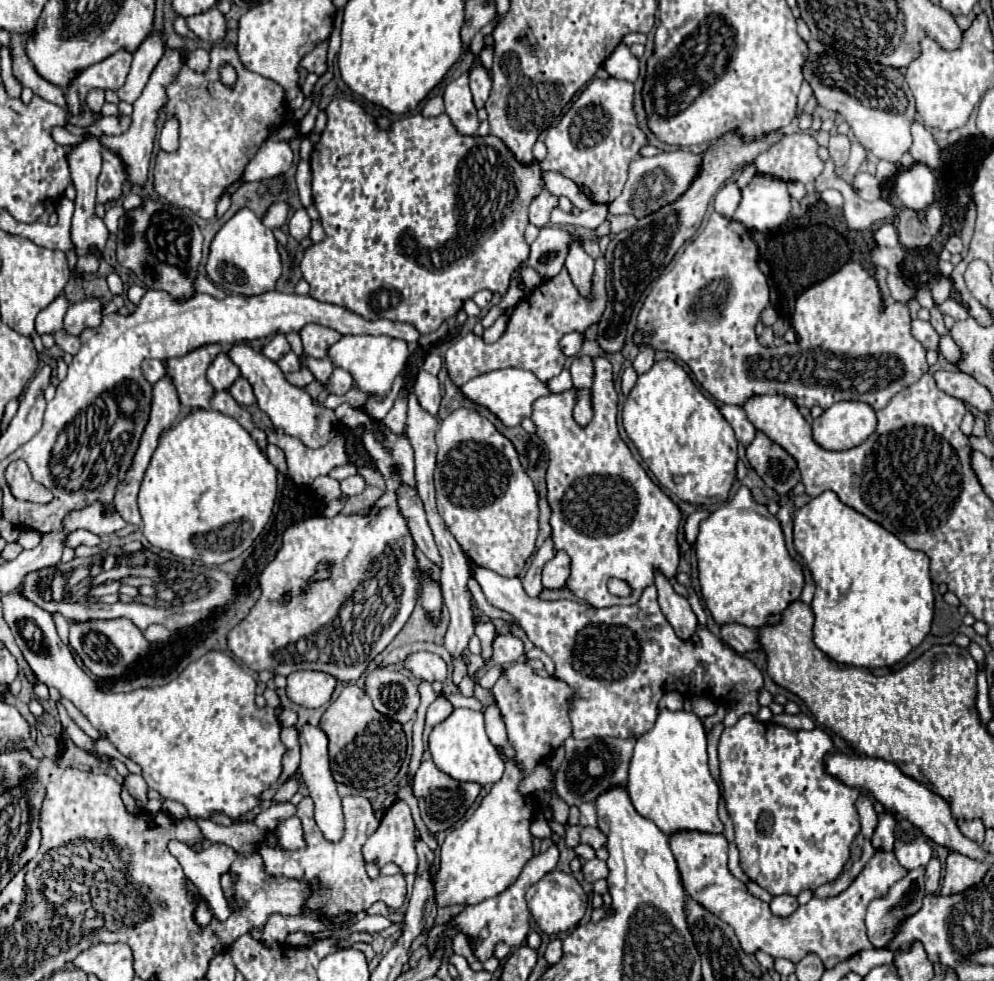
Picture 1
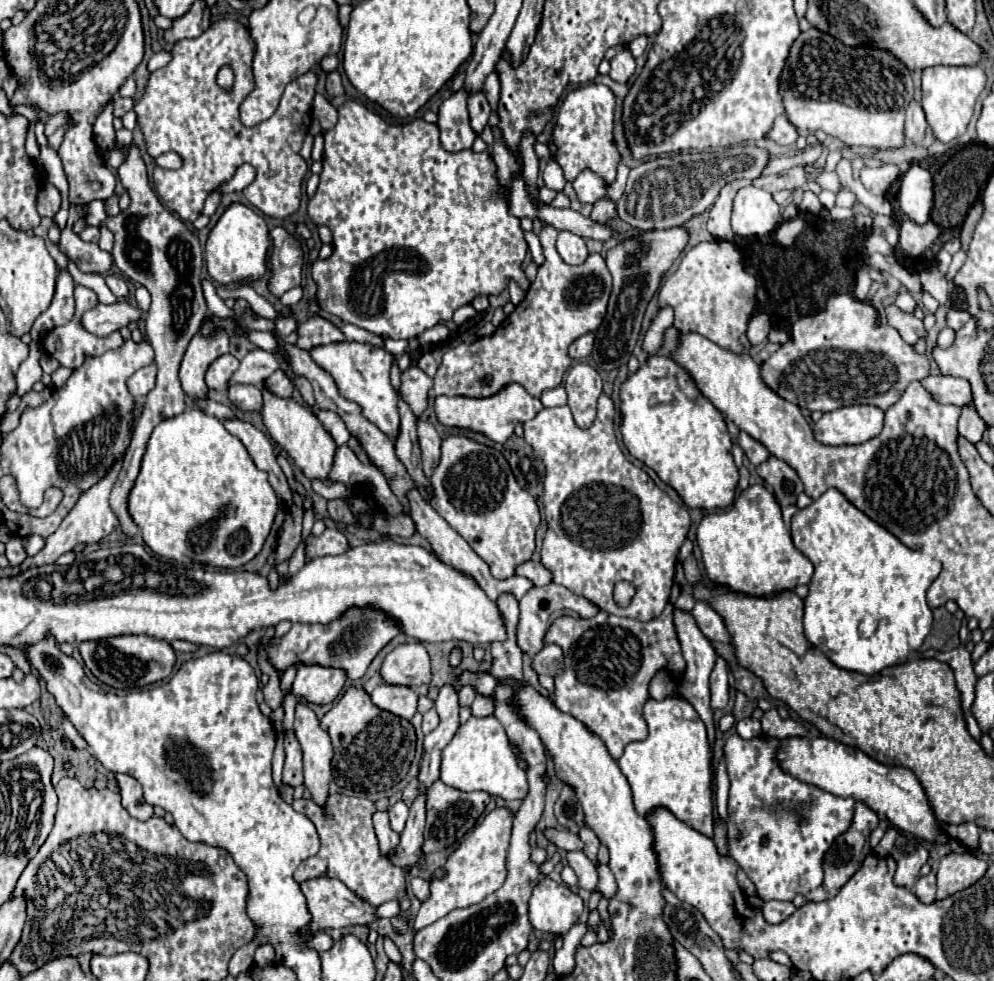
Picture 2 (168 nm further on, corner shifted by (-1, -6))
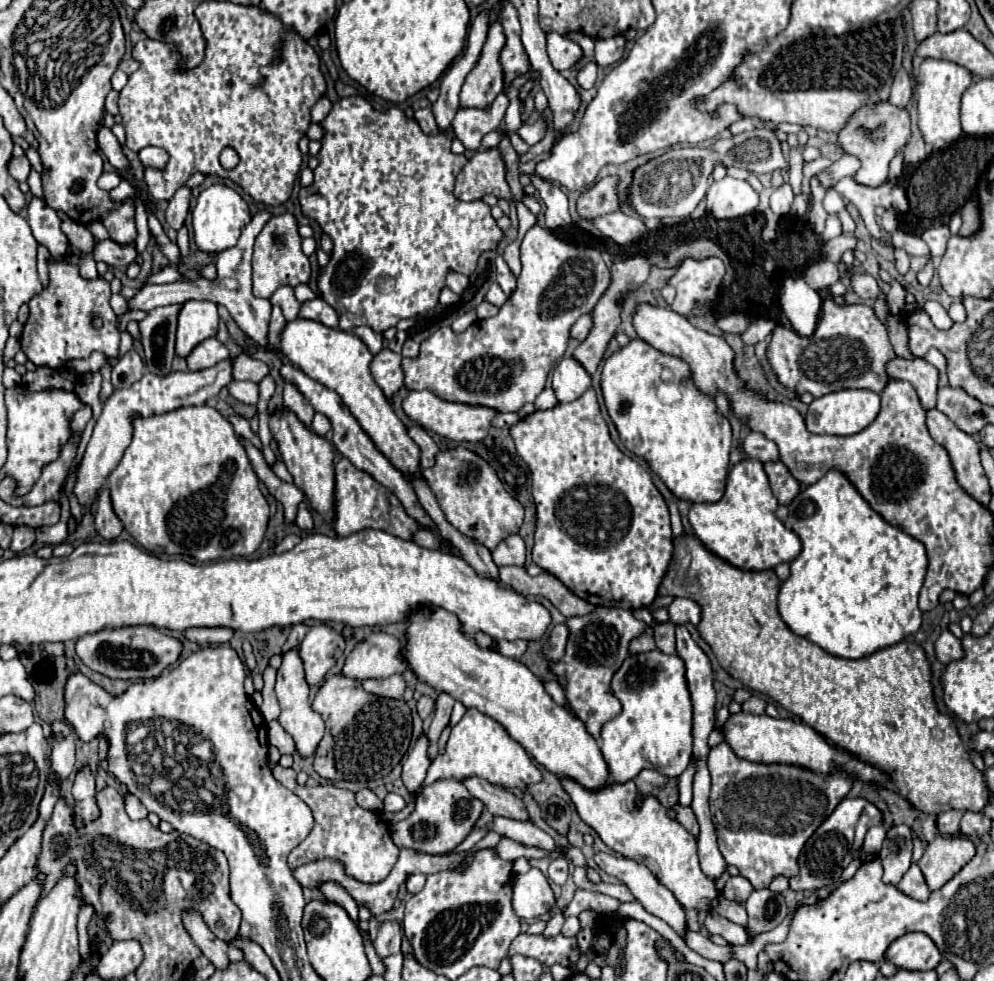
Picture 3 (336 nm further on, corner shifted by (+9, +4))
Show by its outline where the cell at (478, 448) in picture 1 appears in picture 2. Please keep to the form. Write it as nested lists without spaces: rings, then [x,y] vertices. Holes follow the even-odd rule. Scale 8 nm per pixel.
[[[451,434],[441,444],[441,462],[431,476],[431,486],[433,498],[429,504],[489,564],[495,578],[511,578],[519,564],[531,560],[539,526],[539,506],[517,484],[501,452],[465,434]]]

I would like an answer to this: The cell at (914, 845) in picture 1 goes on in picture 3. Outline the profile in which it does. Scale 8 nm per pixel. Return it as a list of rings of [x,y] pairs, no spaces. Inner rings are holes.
[[[893,826],[887,830],[887,836],[883,840],[881,848],[881,864],[883,864],[883,882],[885,884],[897,884],[901,876],[911,866],[911,854],[913,854],[913,836],[909,826]]]

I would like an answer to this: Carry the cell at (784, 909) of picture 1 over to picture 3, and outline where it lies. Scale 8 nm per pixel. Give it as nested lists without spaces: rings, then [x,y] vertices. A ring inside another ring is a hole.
[[[755,890],[747,902],[745,902],[745,910],[747,910],[747,938],[749,942],[753,942],[755,936],[773,930],[775,926],[779,926],[783,922],[783,918],[787,916],[789,908],[785,904],[785,900],[771,892],[771,890]]]

